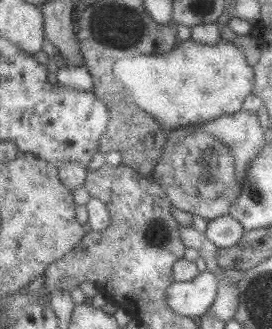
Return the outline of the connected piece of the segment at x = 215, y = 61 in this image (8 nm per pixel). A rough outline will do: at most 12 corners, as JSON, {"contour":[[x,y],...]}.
{"contour":[[220,38],[131,57],[125,87],[161,130],[235,114],[254,68]]}

